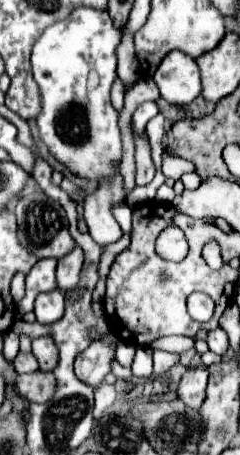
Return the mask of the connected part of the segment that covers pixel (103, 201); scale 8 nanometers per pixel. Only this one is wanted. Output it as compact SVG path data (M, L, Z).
M118 169L108 181L102 181L98 189L84 199L84 221L98 245L108 245L122 237L120 225L112 215L112 209L122 203L126 203L126 191L124 177Z

